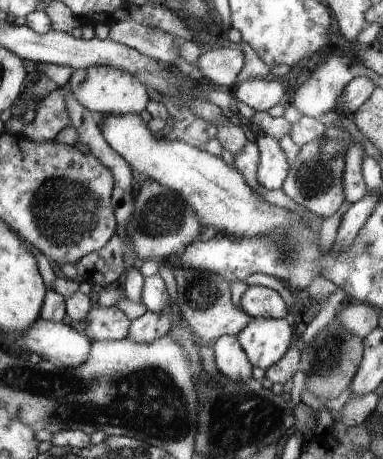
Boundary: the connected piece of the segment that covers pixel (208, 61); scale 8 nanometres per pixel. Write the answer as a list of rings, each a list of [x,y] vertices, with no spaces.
[[[235,46],[217,48],[200,54],[197,64],[201,73],[215,88],[221,86],[223,89],[229,89],[245,65],[245,56]]]

